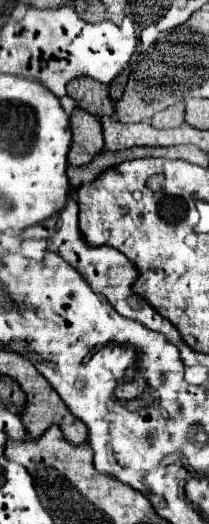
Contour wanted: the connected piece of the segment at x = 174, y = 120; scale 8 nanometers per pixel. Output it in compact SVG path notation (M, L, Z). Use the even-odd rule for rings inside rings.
M175 103L173 107L161 111L155 115L153 119L153 125L157 129L167 129L167 127L179 127L183 125L183 113L185 113L185 103Z

